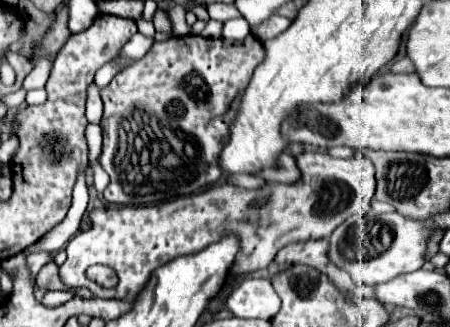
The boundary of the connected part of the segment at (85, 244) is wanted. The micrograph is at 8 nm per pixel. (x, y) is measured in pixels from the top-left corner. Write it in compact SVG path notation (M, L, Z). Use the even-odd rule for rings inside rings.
M301 153L297 155L297 163L301 167L303 179L297 185L279 185L279 183L267 183L261 189L249 191L241 189L229 183L219 183L215 187L209 187L201 193L181 197L175 201L167 201L161 205L151 205L151 207L109 207L109 209L93 209L91 211L91 229L77 233L69 243L67 243L67 261L59 267L65 269L65 285L69 287L87 287L95 297L103 299L129 299L129 295L137 295L141 287L145 287L151 271L157 267L165 265L169 259L177 255L189 255L205 249L209 243L215 243L221 233L235 233L239 235L241 249L235 257L235 263L231 267L231 275L241 275L241 273L251 273L257 269L265 269L277 255L281 247L293 241L307 241L307 239L323 239L333 233L347 217L351 215L365 215L371 207L371 199L375 195L375 167L371 159L365 155L357 155L353 159L335 159L329 153ZM297 195L307 195L299 201ZM103 263L111 267L119 283L113 289L105 289L91 281L87 277L87 269L91 265Z

